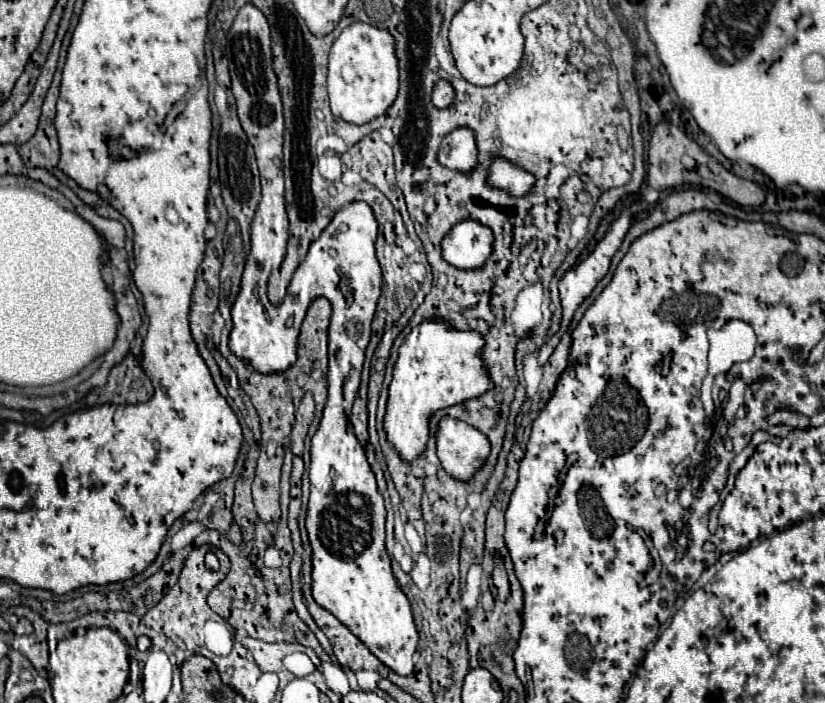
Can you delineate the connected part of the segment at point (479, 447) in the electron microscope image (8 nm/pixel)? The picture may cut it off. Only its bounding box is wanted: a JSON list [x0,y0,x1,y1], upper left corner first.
[436,416,490,480]

